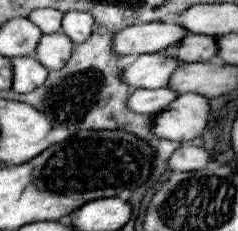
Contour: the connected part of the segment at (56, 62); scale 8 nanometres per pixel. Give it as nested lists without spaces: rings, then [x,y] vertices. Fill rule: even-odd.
[[[62,32],[44,34],[36,48],[36,60],[48,70],[56,70],[68,62],[72,48],[74,48],[74,44],[66,34],[62,34]]]

